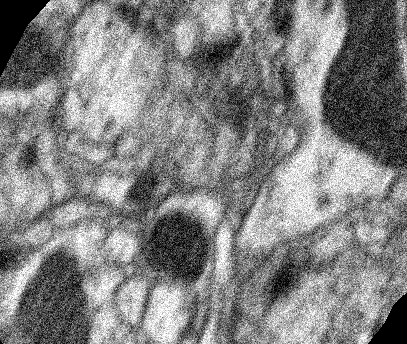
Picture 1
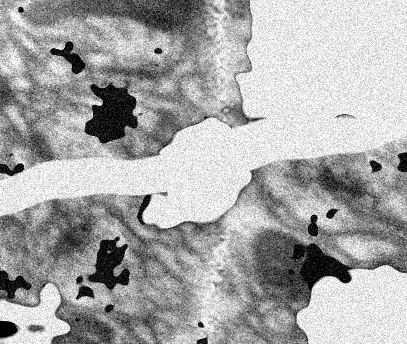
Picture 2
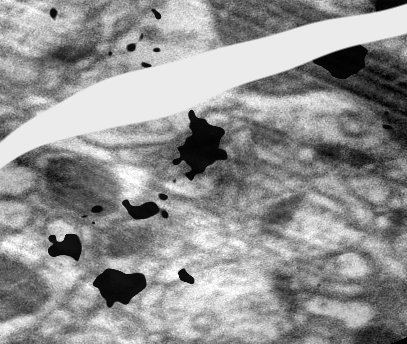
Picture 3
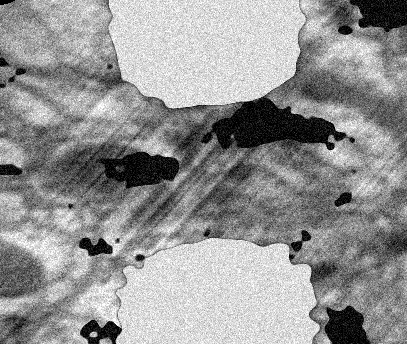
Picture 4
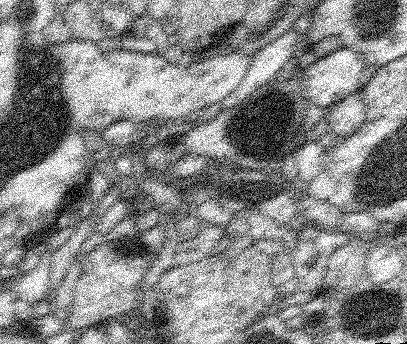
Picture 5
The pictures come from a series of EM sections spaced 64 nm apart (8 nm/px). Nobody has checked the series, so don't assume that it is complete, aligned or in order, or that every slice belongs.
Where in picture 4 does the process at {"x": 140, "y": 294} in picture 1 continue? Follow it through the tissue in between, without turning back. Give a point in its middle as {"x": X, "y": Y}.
{"x": 9, "y": 209}

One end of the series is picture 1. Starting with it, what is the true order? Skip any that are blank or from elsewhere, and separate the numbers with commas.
1, 3, 5, 2, 4

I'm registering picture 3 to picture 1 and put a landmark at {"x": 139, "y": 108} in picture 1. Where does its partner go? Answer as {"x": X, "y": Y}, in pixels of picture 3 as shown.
{"x": 204, "y": 271}

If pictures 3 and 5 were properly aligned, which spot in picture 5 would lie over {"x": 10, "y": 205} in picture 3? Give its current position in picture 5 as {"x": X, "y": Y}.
{"x": 338, "y": 108}

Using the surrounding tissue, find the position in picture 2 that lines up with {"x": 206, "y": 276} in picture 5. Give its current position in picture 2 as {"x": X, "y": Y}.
{"x": 132, "y": 254}

